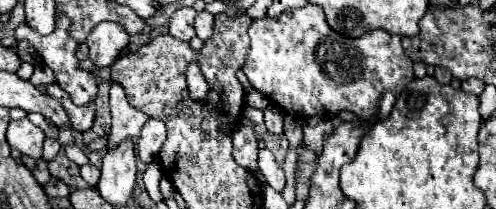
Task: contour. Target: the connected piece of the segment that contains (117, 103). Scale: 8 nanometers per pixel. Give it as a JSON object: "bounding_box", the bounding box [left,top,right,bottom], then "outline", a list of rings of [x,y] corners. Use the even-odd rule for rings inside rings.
{"bounding_box":[110,84,148,148],"outline":[[[112,84],[110,88],[110,110],[112,110],[112,130],[110,130],[110,148],[116,146],[120,140],[130,138],[142,130],[142,126],[148,122],[146,114],[140,110],[134,110],[124,94],[124,88],[120,84]]]}

